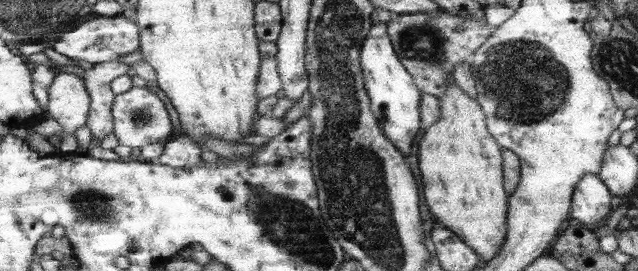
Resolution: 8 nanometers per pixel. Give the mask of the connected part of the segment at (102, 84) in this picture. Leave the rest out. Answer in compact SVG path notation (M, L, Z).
M109 61L95 64L91 70L81 70L85 89L91 96L91 112L86 126L93 138L100 141L114 130L112 104L116 95L110 83L115 78L124 76L132 66L123 62Z

